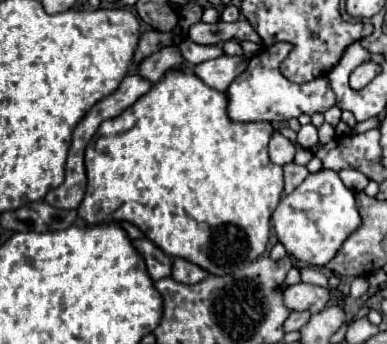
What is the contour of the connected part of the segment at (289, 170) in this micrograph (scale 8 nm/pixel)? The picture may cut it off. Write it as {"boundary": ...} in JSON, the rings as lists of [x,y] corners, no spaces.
{"boundary":[[[294,162],[286,164],[286,166],[284,166],[284,192],[290,194],[296,186],[300,186],[300,184],[306,180],[308,174],[310,174],[310,172],[306,170],[306,166],[298,166],[298,164],[294,164]]]}

